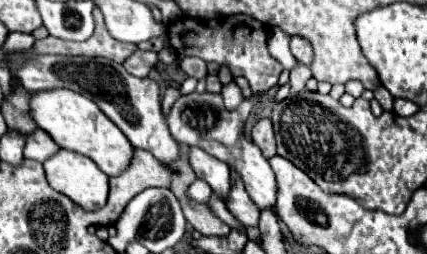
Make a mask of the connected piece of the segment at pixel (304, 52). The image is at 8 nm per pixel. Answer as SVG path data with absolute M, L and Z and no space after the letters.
M293 36L291 38L291 52L293 52L293 56L297 58L297 60L301 60L303 64L311 64L311 60L313 60L313 48L311 48L311 42L307 42L305 38L301 38L301 36Z

